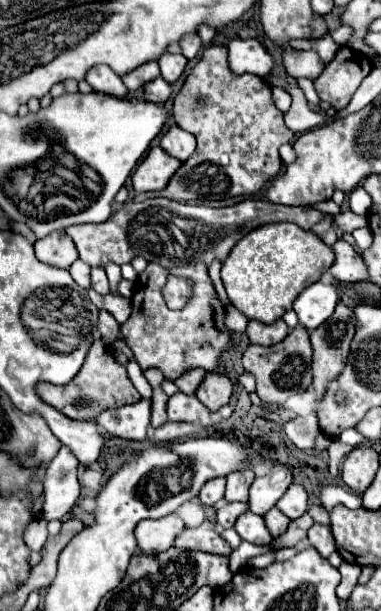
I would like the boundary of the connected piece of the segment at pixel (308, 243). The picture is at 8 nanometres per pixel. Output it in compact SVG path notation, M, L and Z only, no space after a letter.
M269 223L261 225L255 231L249 231L229 253L229 257L223 261L221 279L227 289L227 295L231 303L247 317L257 319L261 323L273 323L277 321L285 311L291 309L297 295L309 287L311 283L319 281L319 277L333 265L335 253L329 245L325 245L313 231L305 231L299 225L293 223Z

